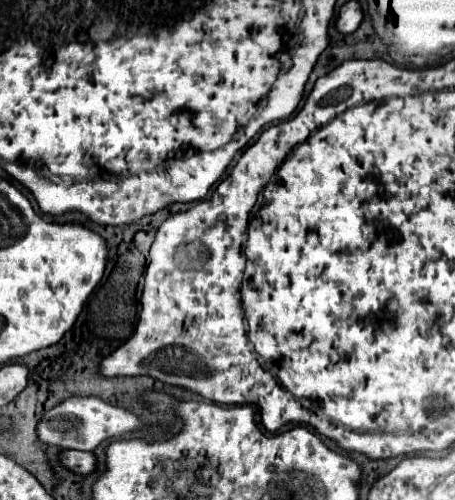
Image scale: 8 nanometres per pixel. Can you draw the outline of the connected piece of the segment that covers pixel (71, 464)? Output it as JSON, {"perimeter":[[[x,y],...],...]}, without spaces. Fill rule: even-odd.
{"perimeter":[[[62,451],[62,465],[74,473],[88,475],[96,469],[96,455],[90,451]]]}

